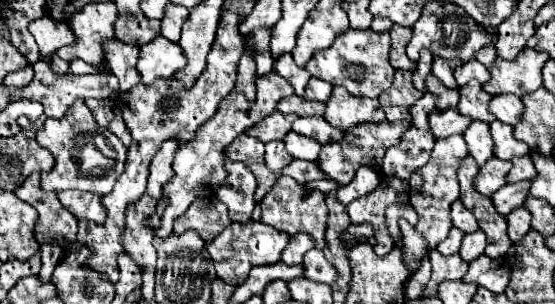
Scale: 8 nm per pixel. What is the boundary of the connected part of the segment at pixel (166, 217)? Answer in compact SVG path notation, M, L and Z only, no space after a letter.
M243 35L245 41L245 53L237 65L237 81L233 91L221 101L215 117L211 121L207 121L203 127L199 127L199 133L195 133L195 137L183 145L179 145L177 153L175 153L175 161L173 161L173 177L171 181L163 187L163 197L169 199L167 209L163 211L163 221L159 231L155 231L155 235L159 239L165 239L173 233L173 221L175 217L183 215L187 211L187 207L197 199L197 197L209 197L217 191L219 185L223 185L223 181L227 179L227 169L223 165L223 149L225 145L229 145L237 135L241 135L247 127L251 127L251 119L249 119L249 109L255 101L255 61L251 55L251 45L249 35Z

